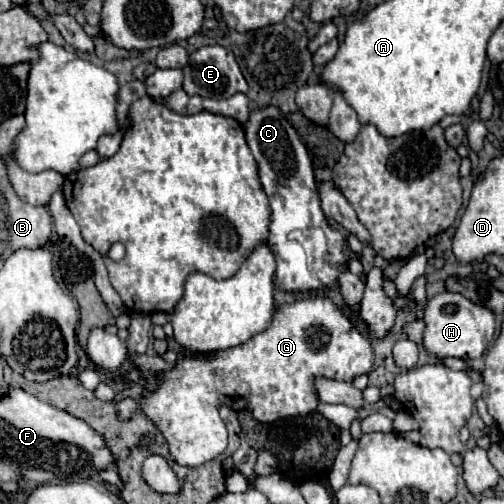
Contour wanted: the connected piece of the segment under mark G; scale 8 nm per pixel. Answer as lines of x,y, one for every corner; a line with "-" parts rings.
308,296
308,298
302,298
302,300
296,300
292,304
284,304
276,310
274,314
274,320
272,320
272,328
270,330
264,330
260,334
256,334
254,338
250,338
246,344
242,346
236,346
236,348
228,348
228,350
222,350
222,352
216,352
216,354
198,354
194,358
182,358
178,360
178,366
170,372
162,372
162,384
152,388
150,392
144,394
144,402
142,402
142,410
148,414
148,418
160,428
160,432
164,434
166,442
168,442
168,448
170,448
170,456
176,464
180,466
200,466
208,460
214,460
216,456
220,456
226,448
226,440
222,440
223,434
227,433
226,425
220,414
218,414
218,406
225,405
230,408
250,408
254,412
254,418
260,420
260,422
274,422
274,420
280,420
280,418
288,418
288,416
304,416
308,412
314,412
316,404
318,404
318,398
316,394
312,392
312,378
314,376
326,376
326,378
334,378
334,380
346,380
346,382
352,382
358,374
370,374
370,370
374,368
374,348
372,348
372,342
362,336
358,330
352,330
354,324
352,320
326,296

